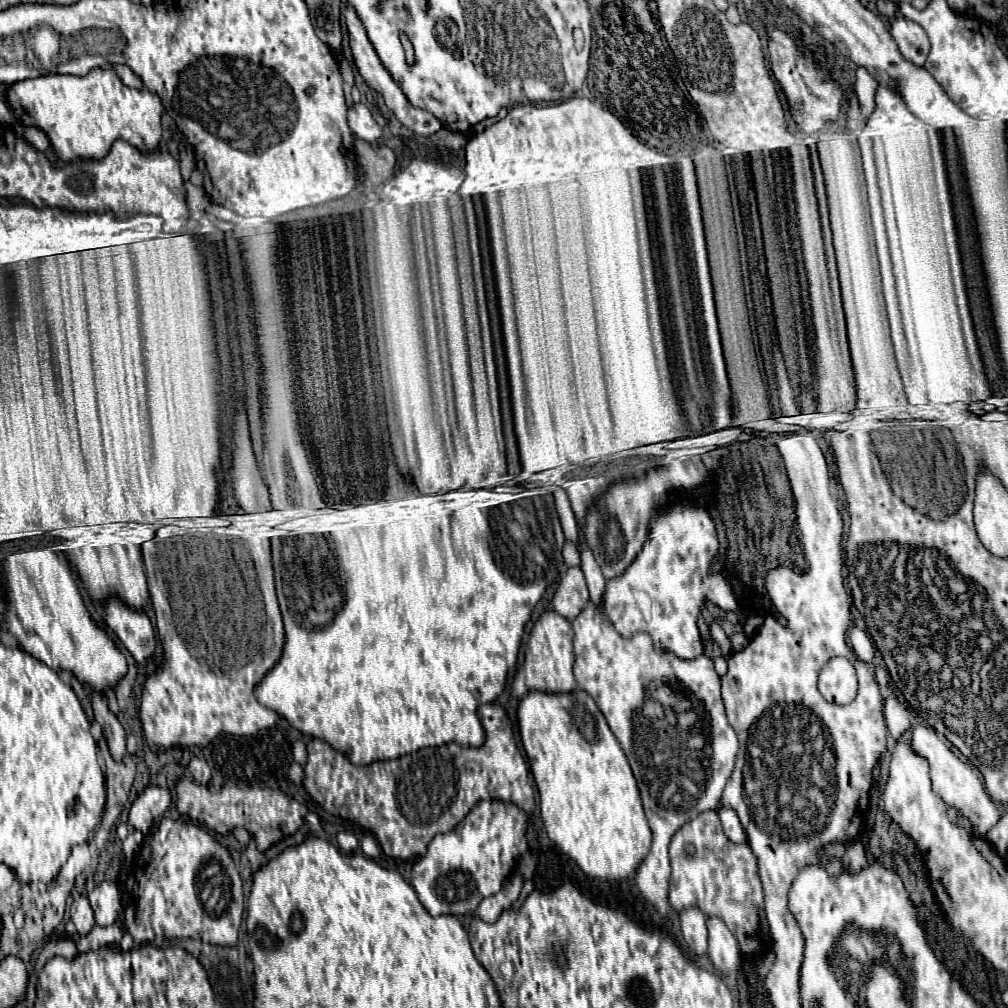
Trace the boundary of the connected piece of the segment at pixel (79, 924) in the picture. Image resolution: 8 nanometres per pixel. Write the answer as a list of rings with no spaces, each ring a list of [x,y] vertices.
[[[79,896],[79,898],[71,904],[71,922],[75,924],[75,928],[77,928],[77,932],[79,932],[81,936],[89,934],[91,928],[95,926],[93,910],[91,910],[91,906],[89,906],[89,902],[87,902],[85,896]]]

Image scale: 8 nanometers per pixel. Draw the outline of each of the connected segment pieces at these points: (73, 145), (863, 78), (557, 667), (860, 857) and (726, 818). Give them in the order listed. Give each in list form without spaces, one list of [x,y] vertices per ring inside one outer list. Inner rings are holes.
[[[95,68],[85,76],[45,74],[39,78],[21,80],[7,88],[5,98],[17,120],[21,120],[25,126],[41,128],[47,134],[55,154],[63,162],[71,162],[75,158],[93,158],[93,160],[103,158],[109,152],[111,144],[119,138],[145,152],[153,150],[161,140],[161,114],[163,114],[161,98],[149,90],[125,86],[113,68]]]
[[[859,68],[855,72],[855,92],[857,92],[857,98],[859,98],[859,106],[861,106],[861,114],[863,118],[867,120],[869,114],[873,112],[875,108],[875,90],[877,90],[877,82],[873,80],[873,76],[865,70],[865,68]]]
[[[545,610],[533,624],[525,648],[525,660],[517,668],[513,678],[513,694],[517,698],[525,696],[529,690],[543,692],[573,692],[577,682],[573,678],[573,628],[567,618],[555,614],[555,610]]]
[[[853,840],[851,842],[851,846],[849,846],[849,850],[847,850],[845,858],[843,858],[843,866],[849,872],[859,872],[859,870],[863,870],[863,868],[869,866],[869,860],[865,856],[861,840]]]
[[[721,808],[719,810],[719,816],[721,816],[721,822],[723,822],[723,830],[727,834],[727,838],[735,844],[743,844],[745,842],[745,832],[741,828],[741,822],[737,818],[737,814],[731,810],[731,808]]]

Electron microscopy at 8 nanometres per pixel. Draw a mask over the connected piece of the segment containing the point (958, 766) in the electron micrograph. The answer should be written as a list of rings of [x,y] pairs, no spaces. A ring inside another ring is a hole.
[[[917,724],[911,728],[911,748],[915,750],[915,754],[923,756],[929,762],[929,776],[931,776],[931,784],[937,796],[941,796],[949,806],[961,810],[961,814],[967,814],[971,824],[973,824],[973,834],[975,836],[985,836],[1001,818],[997,804],[991,802],[991,798],[985,792],[985,786],[981,784],[979,776],[971,770],[969,764],[961,762],[953,750],[939,740],[937,732],[931,726],[923,726]]]

